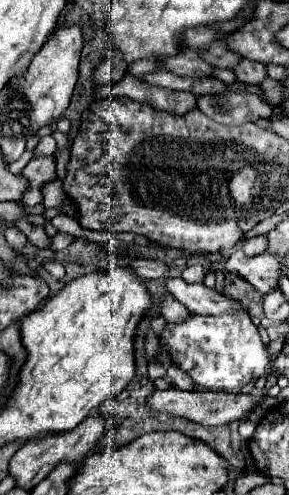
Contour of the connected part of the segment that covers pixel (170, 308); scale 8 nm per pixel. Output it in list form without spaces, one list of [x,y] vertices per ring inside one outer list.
[[[165,294],[165,300],[161,302],[161,314],[167,322],[179,322],[179,320],[185,320],[185,316],[189,316],[191,312],[179,304],[171,294]]]

